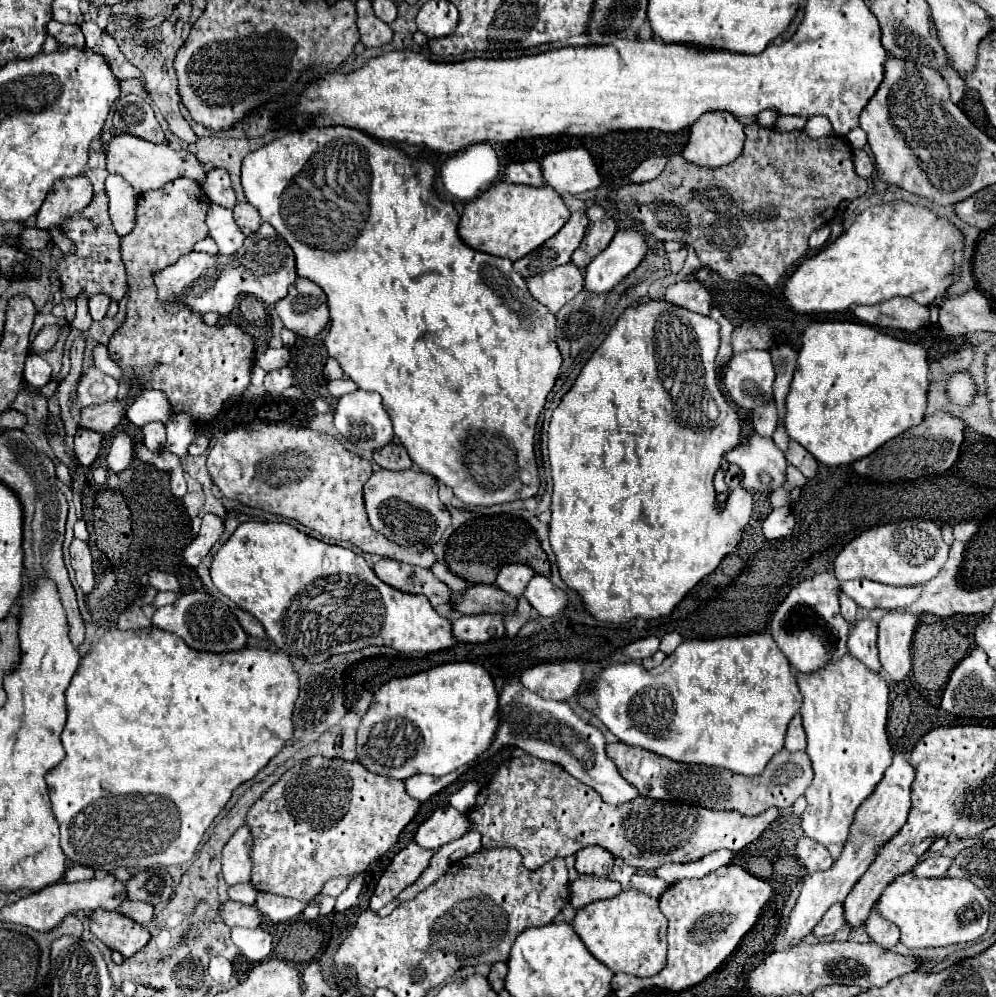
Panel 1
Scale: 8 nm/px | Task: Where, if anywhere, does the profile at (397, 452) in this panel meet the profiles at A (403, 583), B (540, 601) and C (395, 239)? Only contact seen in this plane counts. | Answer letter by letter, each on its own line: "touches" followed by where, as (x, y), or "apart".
A: apart
B: apart
C: touches (405, 448)

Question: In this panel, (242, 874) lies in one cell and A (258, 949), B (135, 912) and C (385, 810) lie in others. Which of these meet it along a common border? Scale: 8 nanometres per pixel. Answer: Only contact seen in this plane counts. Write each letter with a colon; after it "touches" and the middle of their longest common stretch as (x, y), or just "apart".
A: apart
B: apart
C: touches (251, 851)

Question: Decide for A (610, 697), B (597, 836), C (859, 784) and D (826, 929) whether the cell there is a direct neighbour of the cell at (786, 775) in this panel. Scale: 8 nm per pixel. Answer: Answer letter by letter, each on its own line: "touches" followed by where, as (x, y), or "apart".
A: touches (701, 764)
B: touches (709, 807)
C: touches (812, 769)
D: apart

